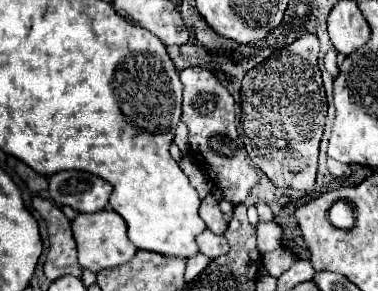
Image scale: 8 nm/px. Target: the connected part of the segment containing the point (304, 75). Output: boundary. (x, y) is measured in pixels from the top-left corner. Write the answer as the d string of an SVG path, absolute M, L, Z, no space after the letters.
M303 34L299 40L295 40L287 48L283 48L281 54L269 56L267 62L257 64L243 78L241 96L249 108L241 108L237 130L241 134L241 140L245 144L249 158L255 162L257 168L261 168L265 172L265 176L277 188L287 186L287 188L301 190L301 192L311 192L315 186L319 142L321 142L323 126L325 126L325 118L327 118L327 96L325 96L319 66L317 66L317 54L319 54L317 36Z

